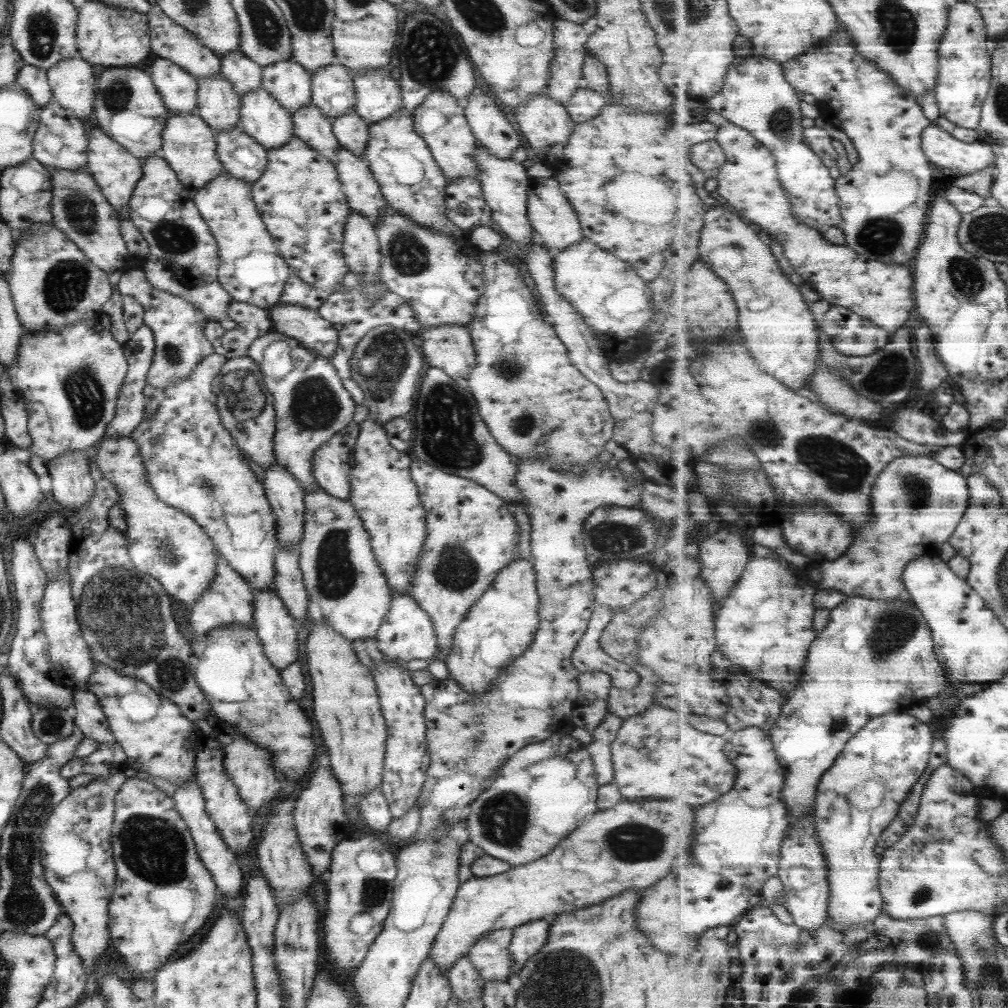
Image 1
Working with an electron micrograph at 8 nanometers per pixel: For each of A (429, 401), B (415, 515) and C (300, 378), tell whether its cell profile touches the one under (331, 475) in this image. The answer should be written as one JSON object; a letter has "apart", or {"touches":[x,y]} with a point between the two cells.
{"A":"apart","B":{"touches":[348,477]},"C":{"touches":[319,446]}}

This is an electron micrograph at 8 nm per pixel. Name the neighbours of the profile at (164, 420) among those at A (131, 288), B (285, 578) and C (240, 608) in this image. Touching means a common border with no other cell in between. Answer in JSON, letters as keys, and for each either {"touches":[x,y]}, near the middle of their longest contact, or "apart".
{"A":{"touches":[188,373]},"B":{"touches":[272,566]},"C":{"touches":[233,569]}}

